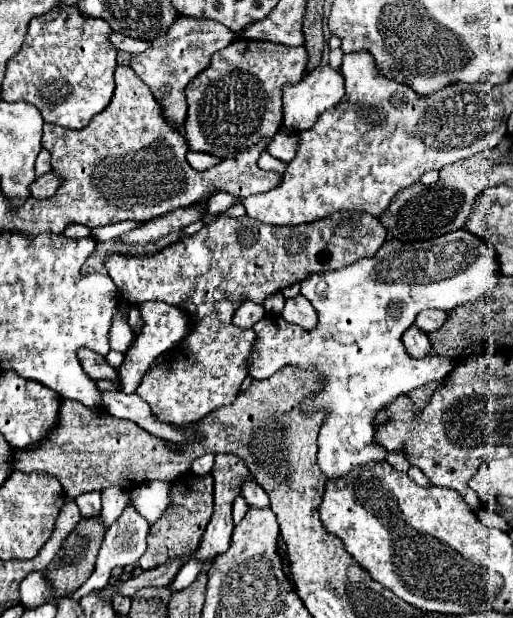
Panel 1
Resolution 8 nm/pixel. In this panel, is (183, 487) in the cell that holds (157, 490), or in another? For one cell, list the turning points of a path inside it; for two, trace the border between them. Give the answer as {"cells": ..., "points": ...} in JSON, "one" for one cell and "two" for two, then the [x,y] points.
{"cells":"two","points":[[150,525],[154,525],[156,520],[159,520],[159,517],[162,517],[164,512],[169,509],[171,504],[169,497],[171,483]]}

